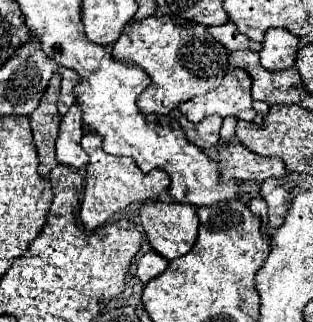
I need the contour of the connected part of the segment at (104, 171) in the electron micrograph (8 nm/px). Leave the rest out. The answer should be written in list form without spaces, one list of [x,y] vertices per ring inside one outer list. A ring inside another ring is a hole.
[[[88,133],[82,137],[82,149],[88,153],[90,163],[86,167],[86,187],[84,199],[80,205],[80,219],[88,231],[104,225],[116,211],[124,209],[130,203],[156,199],[162,191],[170,187],[170,177],[164,169],[152,169],[150,173],[142,173],[134,159],[116,157],[102,151],[102,139],[96,133]]]

